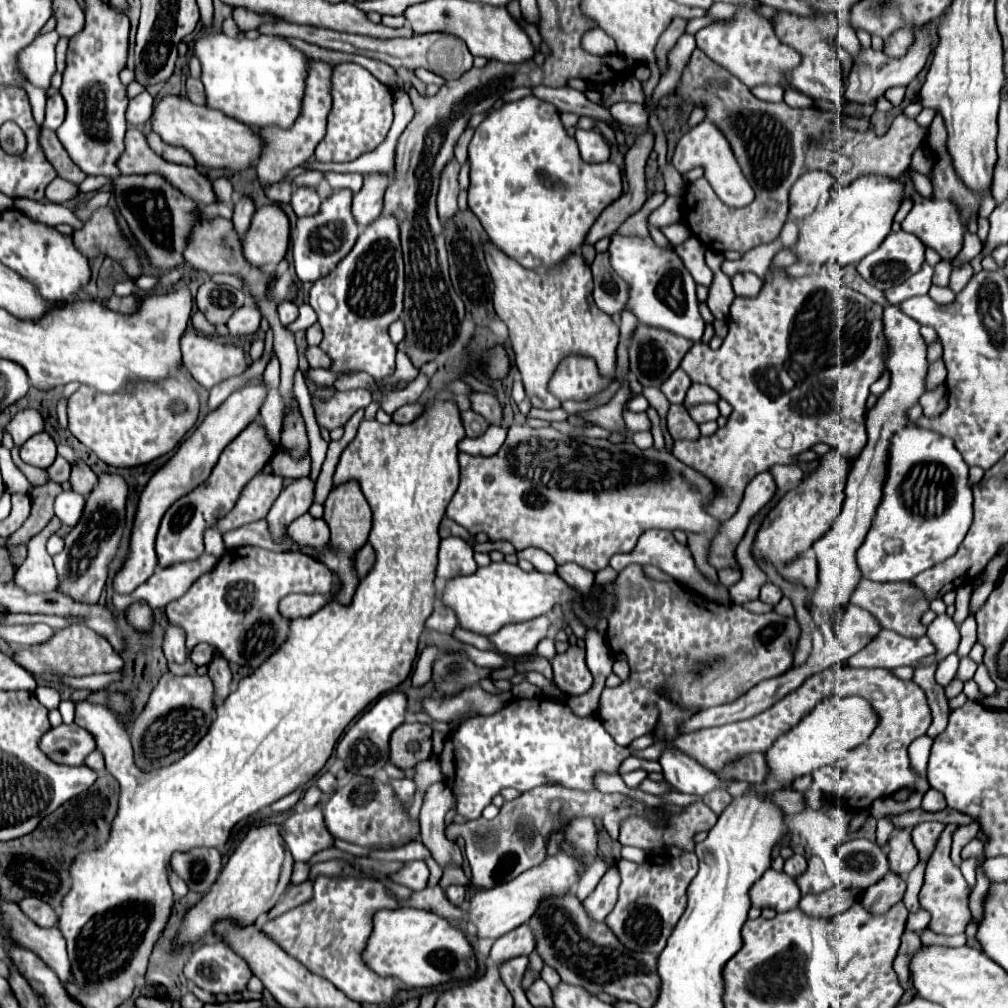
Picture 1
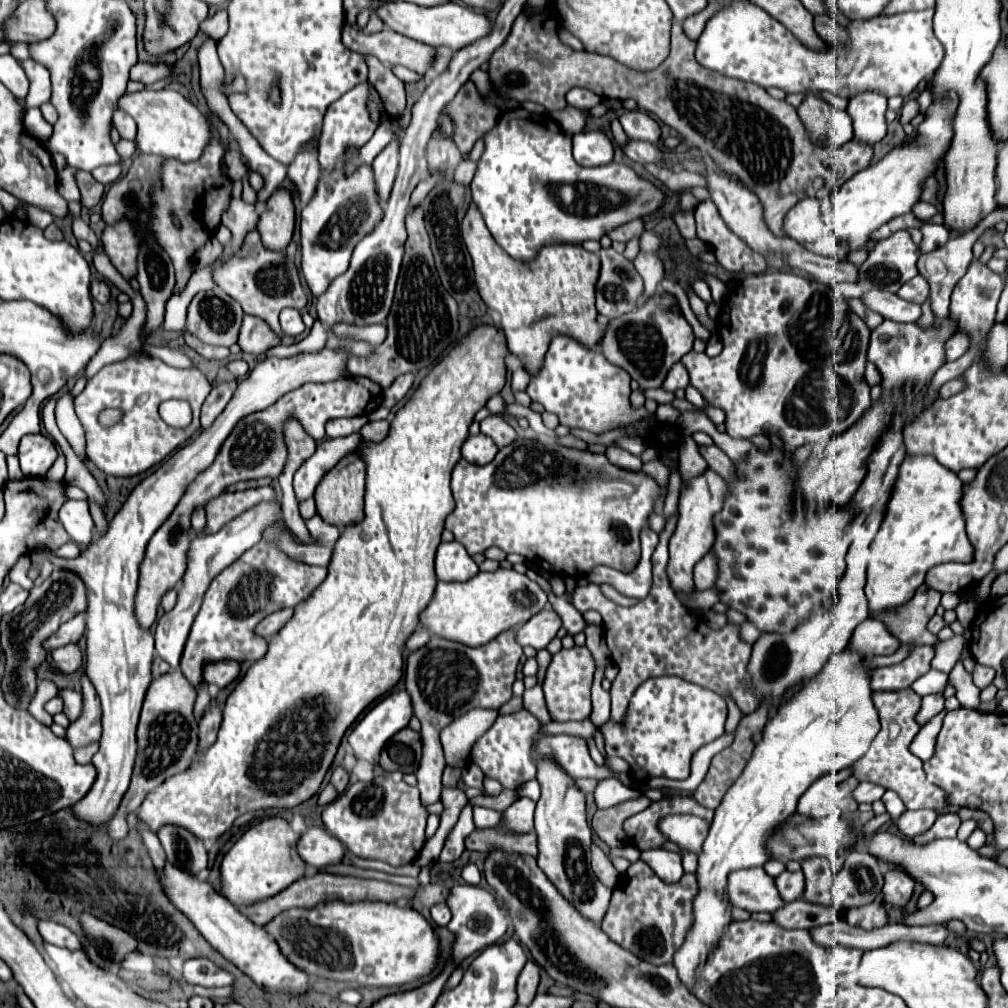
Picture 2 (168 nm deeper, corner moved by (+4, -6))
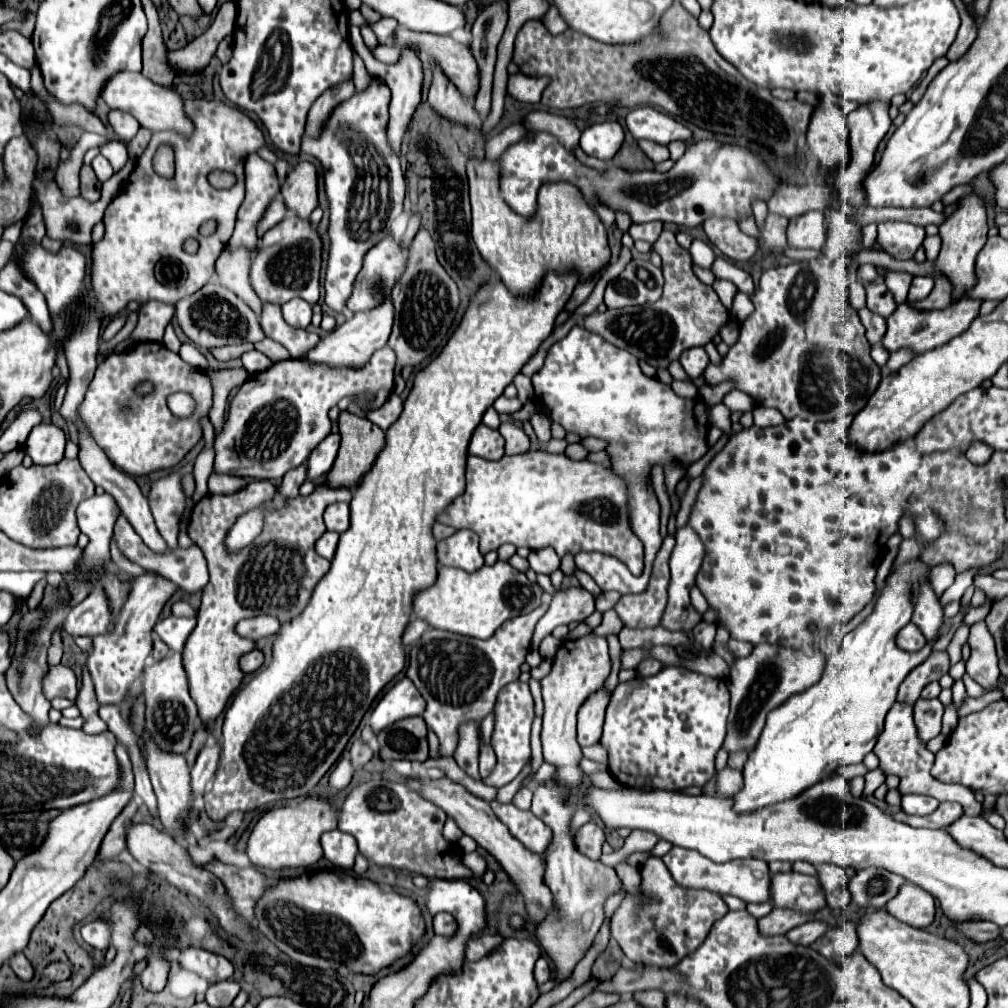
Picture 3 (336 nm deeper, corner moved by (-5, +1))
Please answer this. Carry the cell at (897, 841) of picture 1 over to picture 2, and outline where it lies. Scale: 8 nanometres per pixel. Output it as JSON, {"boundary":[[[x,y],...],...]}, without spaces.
{"boundary":[[[897,867],[889,869],[885,873],[885,885],[883,885],[885,903],[889,907],[903,907],[913,893],[913,885],[915,883],[903,869],[897,869]]]}

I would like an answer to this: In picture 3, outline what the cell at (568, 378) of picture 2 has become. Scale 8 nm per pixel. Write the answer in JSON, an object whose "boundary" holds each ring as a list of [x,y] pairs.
{"boundary":[[[574,326],[568,336],[560,342],[556,342],[548,356],[544,366],[532,376],[532,386],[534,386],[534,398],[536,402],[544,404],[546,410],[550,410],[550,420],[558,422],[566,432],[574,432],[582,438],[594,436],[600,440],[606,440],[604,452],[610,458],[610,468],[616,476],[624,478],[628,482],[628,520],[630,520],[630,530],[636,532],[640,542],[644,544],[644,570],[640,576],[634,576],[628,566],[618,560],[616,556],[610,554],[600,554],[600,552],[578,552],[574,556],[576,568],[588,572],[594,582],[602,588],[602,592],[616,590],[620,594],[638,594],[644,592],[650,580],[652,572],[652,560],[662,544],[660,536],[660,504],[656,494],[650,490],[650,472],[654,466],[682,466],[688,468],[696,460],[700,460],[708,452],[706,436],[708,436],[708,410],[710,406],[702,398],[680,398],[672,392],[668,384],[662,384],[654,376],[646,376],[640,366],[636,356],[630,352],[624,352],[616,348],[614,344],[606,342],[602,336],[588,332],[582,326]]]}

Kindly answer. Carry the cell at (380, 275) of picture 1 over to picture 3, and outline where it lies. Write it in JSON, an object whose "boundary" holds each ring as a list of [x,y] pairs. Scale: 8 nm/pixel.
{"boundary":[[[386,236],[380,244],[368,250],[364,266],[354,282],[354,292],[348,300],[348,310],[366,312],[382,304],[390,296],[396,280],[400,278],[406,262],[406,252],[400,242]]]}

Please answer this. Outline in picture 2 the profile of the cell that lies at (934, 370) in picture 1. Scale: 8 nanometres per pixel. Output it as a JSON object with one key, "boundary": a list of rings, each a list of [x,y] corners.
{"boundary":[[[953,335],[945,343],[945,361],[955,361],[967,351],[967,335]]]}

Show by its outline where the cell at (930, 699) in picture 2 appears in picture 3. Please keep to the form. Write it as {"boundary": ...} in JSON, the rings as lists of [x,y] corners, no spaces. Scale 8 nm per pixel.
{"boundary":[[[938,698],[934,700],[918,700],[914,706],[914,724],[918,730],[918,738],[926,744],[934,736],[940,734],[940,722],[942,722],[944,706]]]}

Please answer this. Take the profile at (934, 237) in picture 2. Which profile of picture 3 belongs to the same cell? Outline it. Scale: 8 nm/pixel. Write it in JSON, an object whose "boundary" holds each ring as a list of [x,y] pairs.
{"boundary":[[[926,236],[922,246],[924,246],[924,252],[926,252],[926,258],[934,260],[940,252],[940,236]]]}

